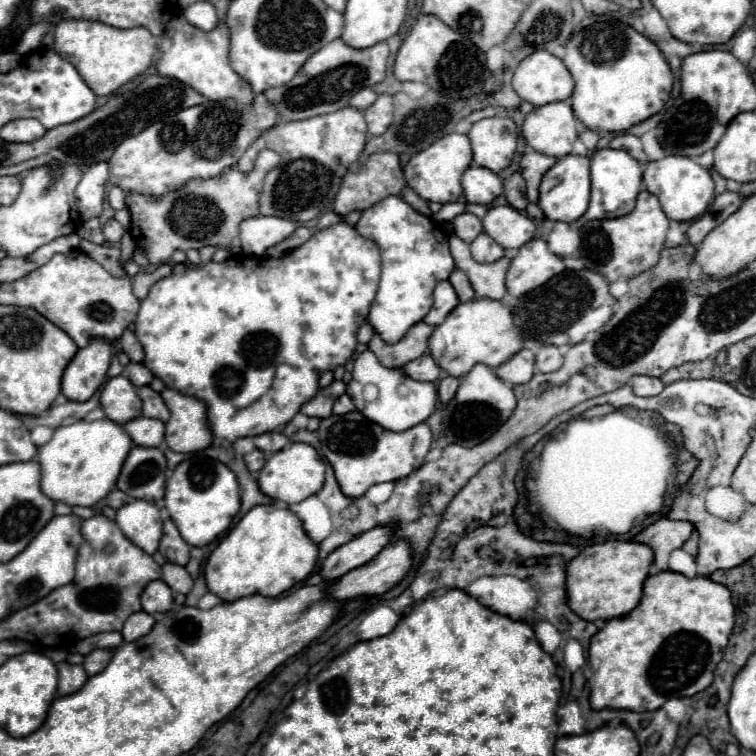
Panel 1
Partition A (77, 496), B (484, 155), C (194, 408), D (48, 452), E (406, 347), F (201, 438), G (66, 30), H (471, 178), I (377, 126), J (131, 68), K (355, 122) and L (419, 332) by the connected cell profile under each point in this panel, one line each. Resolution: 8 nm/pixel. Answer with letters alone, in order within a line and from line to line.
A D
B
C F
E L
G J
H
I
K

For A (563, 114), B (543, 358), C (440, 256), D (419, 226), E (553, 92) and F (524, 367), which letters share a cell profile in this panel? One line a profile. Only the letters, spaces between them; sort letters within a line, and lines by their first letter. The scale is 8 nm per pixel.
A
B
C D
E
F

